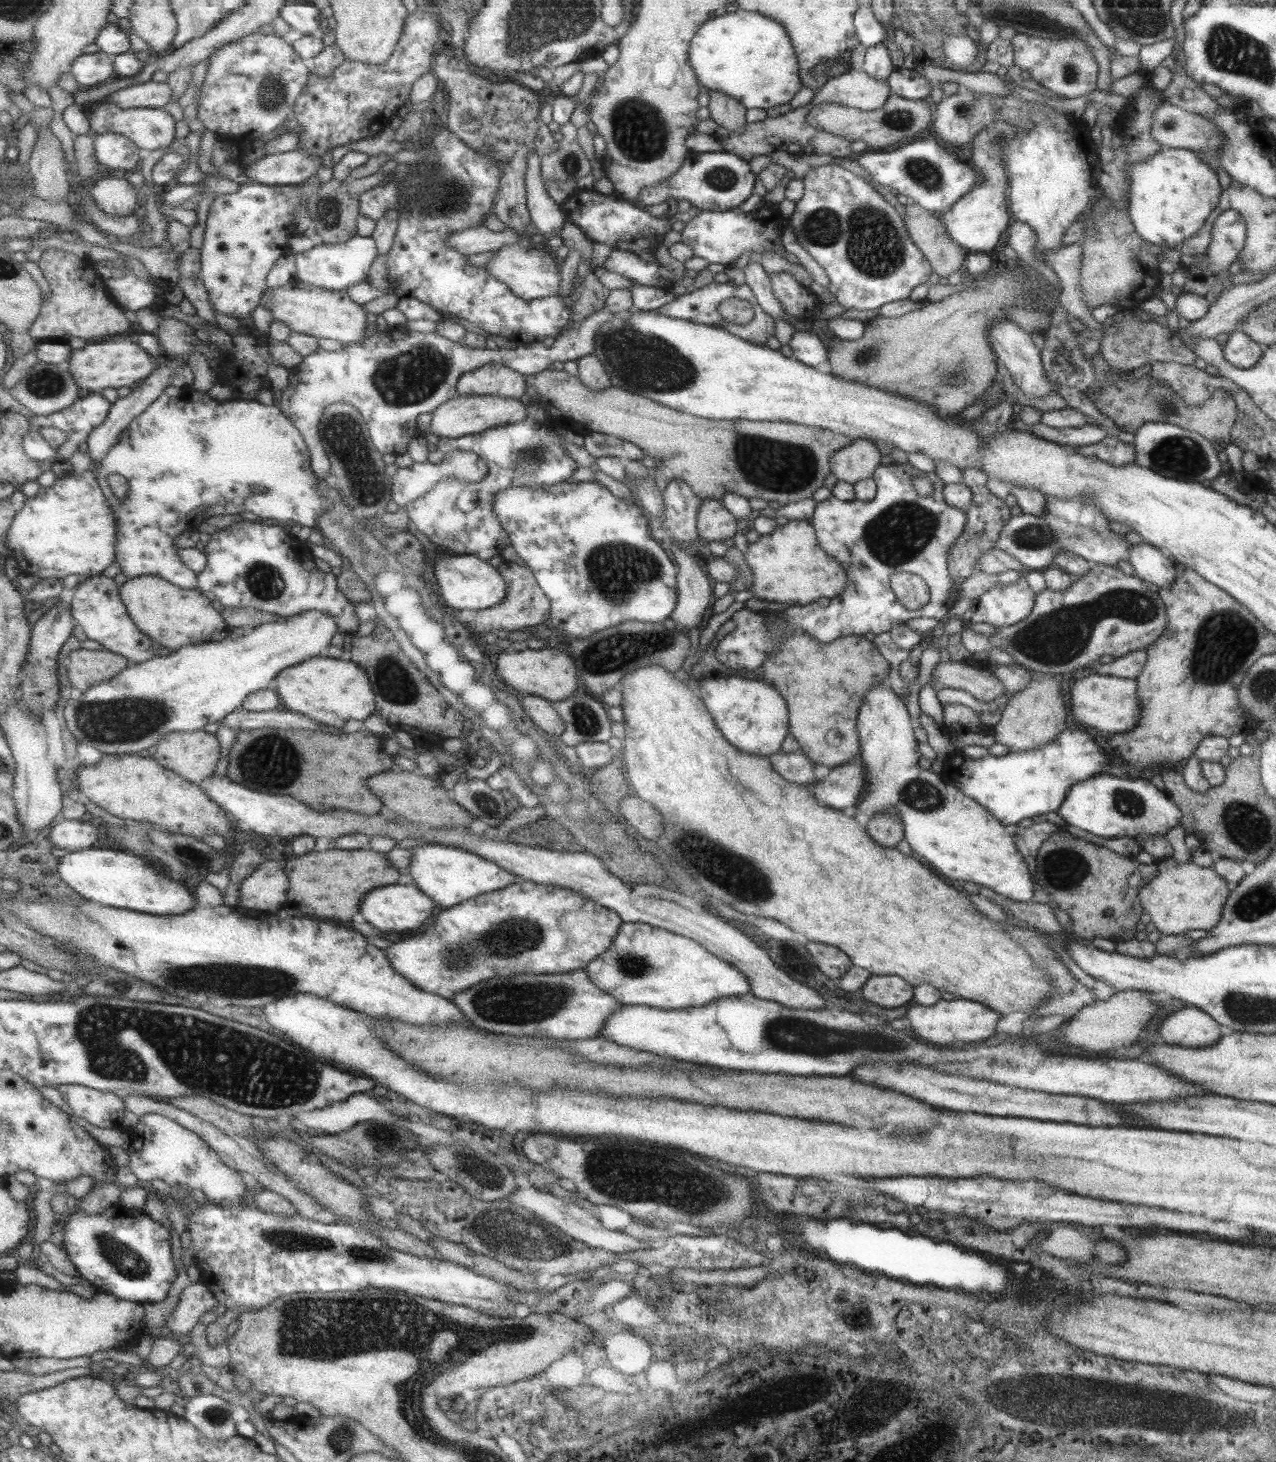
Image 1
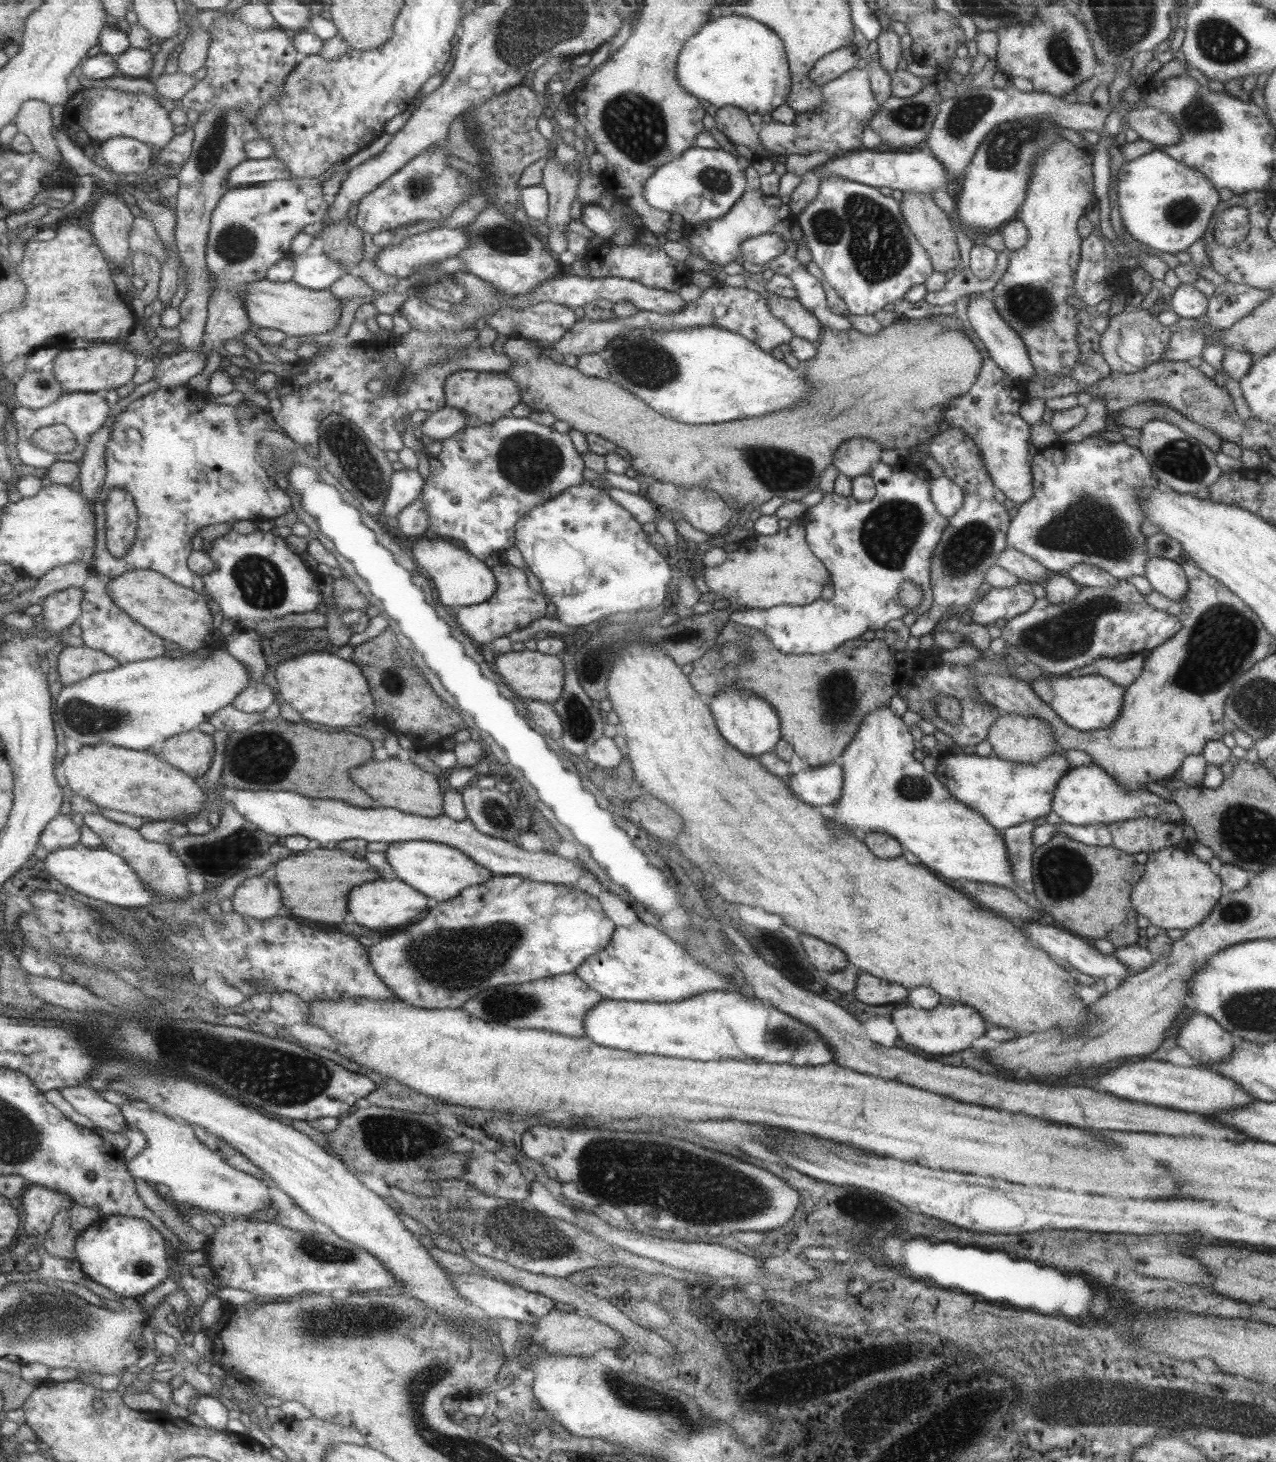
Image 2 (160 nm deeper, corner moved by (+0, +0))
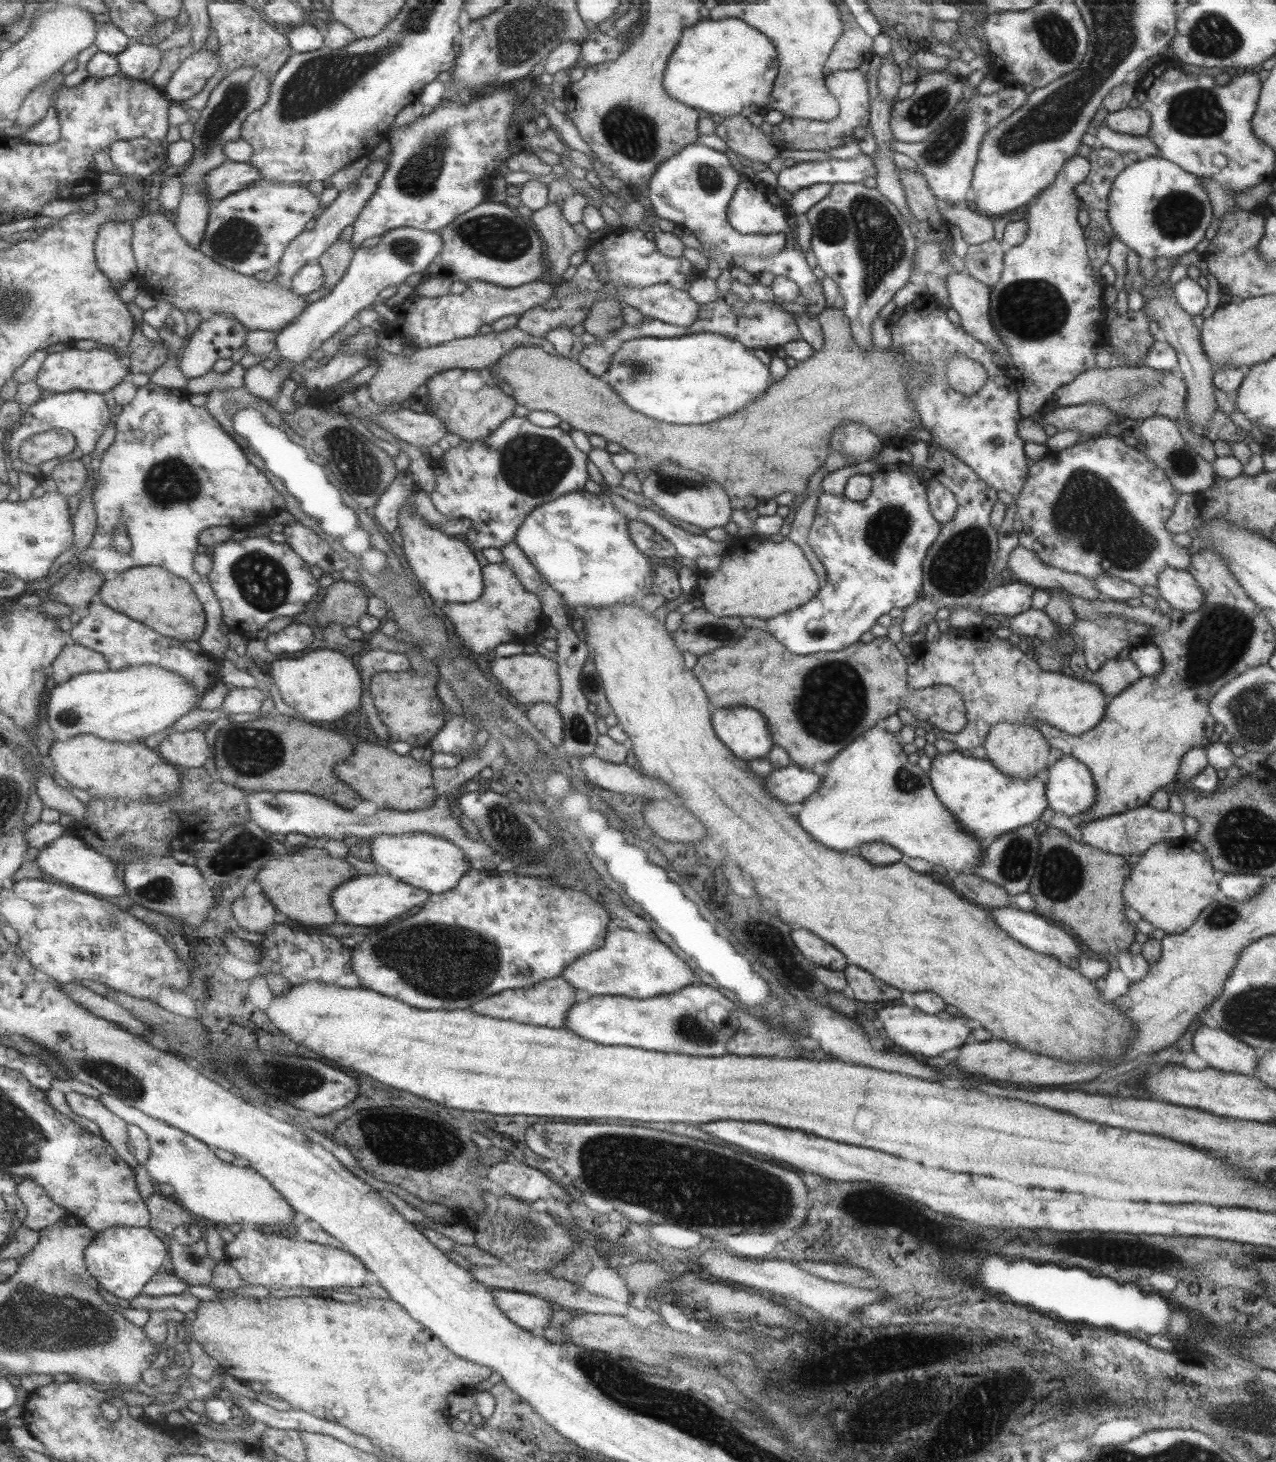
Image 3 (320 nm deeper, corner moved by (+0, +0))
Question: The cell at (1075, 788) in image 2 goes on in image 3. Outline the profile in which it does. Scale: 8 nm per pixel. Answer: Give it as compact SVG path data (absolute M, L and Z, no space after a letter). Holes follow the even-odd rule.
M1063 755L1059 760L1051 759L1045 769L1044 795L1048 808L1056 814L1075 817L1093 808L1095 785L1085 765L1071 756Z

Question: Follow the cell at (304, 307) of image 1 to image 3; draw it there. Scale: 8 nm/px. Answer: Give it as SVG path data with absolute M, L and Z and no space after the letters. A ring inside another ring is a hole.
M147 212L134 223L132 247L139 266L138 275L143 277L143 284L149 286L151 295L158 298L158 301L167 301L183 314L197 311L201 315L202 322L213 319L217 315L229 315L229 317L235 317L249 331L279 332L303 314L305 308L309 308L309 304L305 302L305 297L295 294L294 288L279 286L275 281L259 281L254 277L235 272L213 260L213 257L207 256L200 248L191 246L179 232L175 218L168 214Z

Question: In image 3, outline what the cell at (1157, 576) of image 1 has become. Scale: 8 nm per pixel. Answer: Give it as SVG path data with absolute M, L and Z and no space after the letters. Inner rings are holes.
M1162 568L1155 587L1165 602L1181 612L1195 612L1204 601L1201 587L1187 570Z

